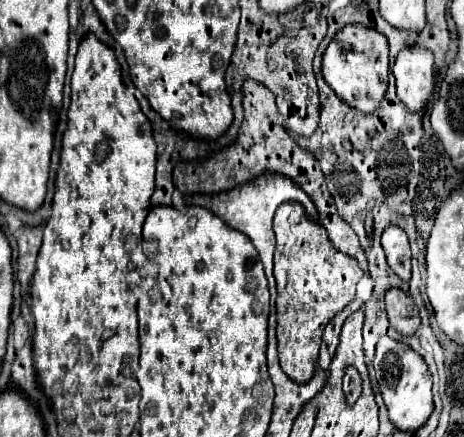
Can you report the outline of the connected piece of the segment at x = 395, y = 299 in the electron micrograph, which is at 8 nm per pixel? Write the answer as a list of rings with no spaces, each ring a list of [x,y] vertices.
[[[390,288],[386,292],[386,310],[392,328],[396,328],[400,334],[414,334],[420,326],[416,304],[400,288]]]

